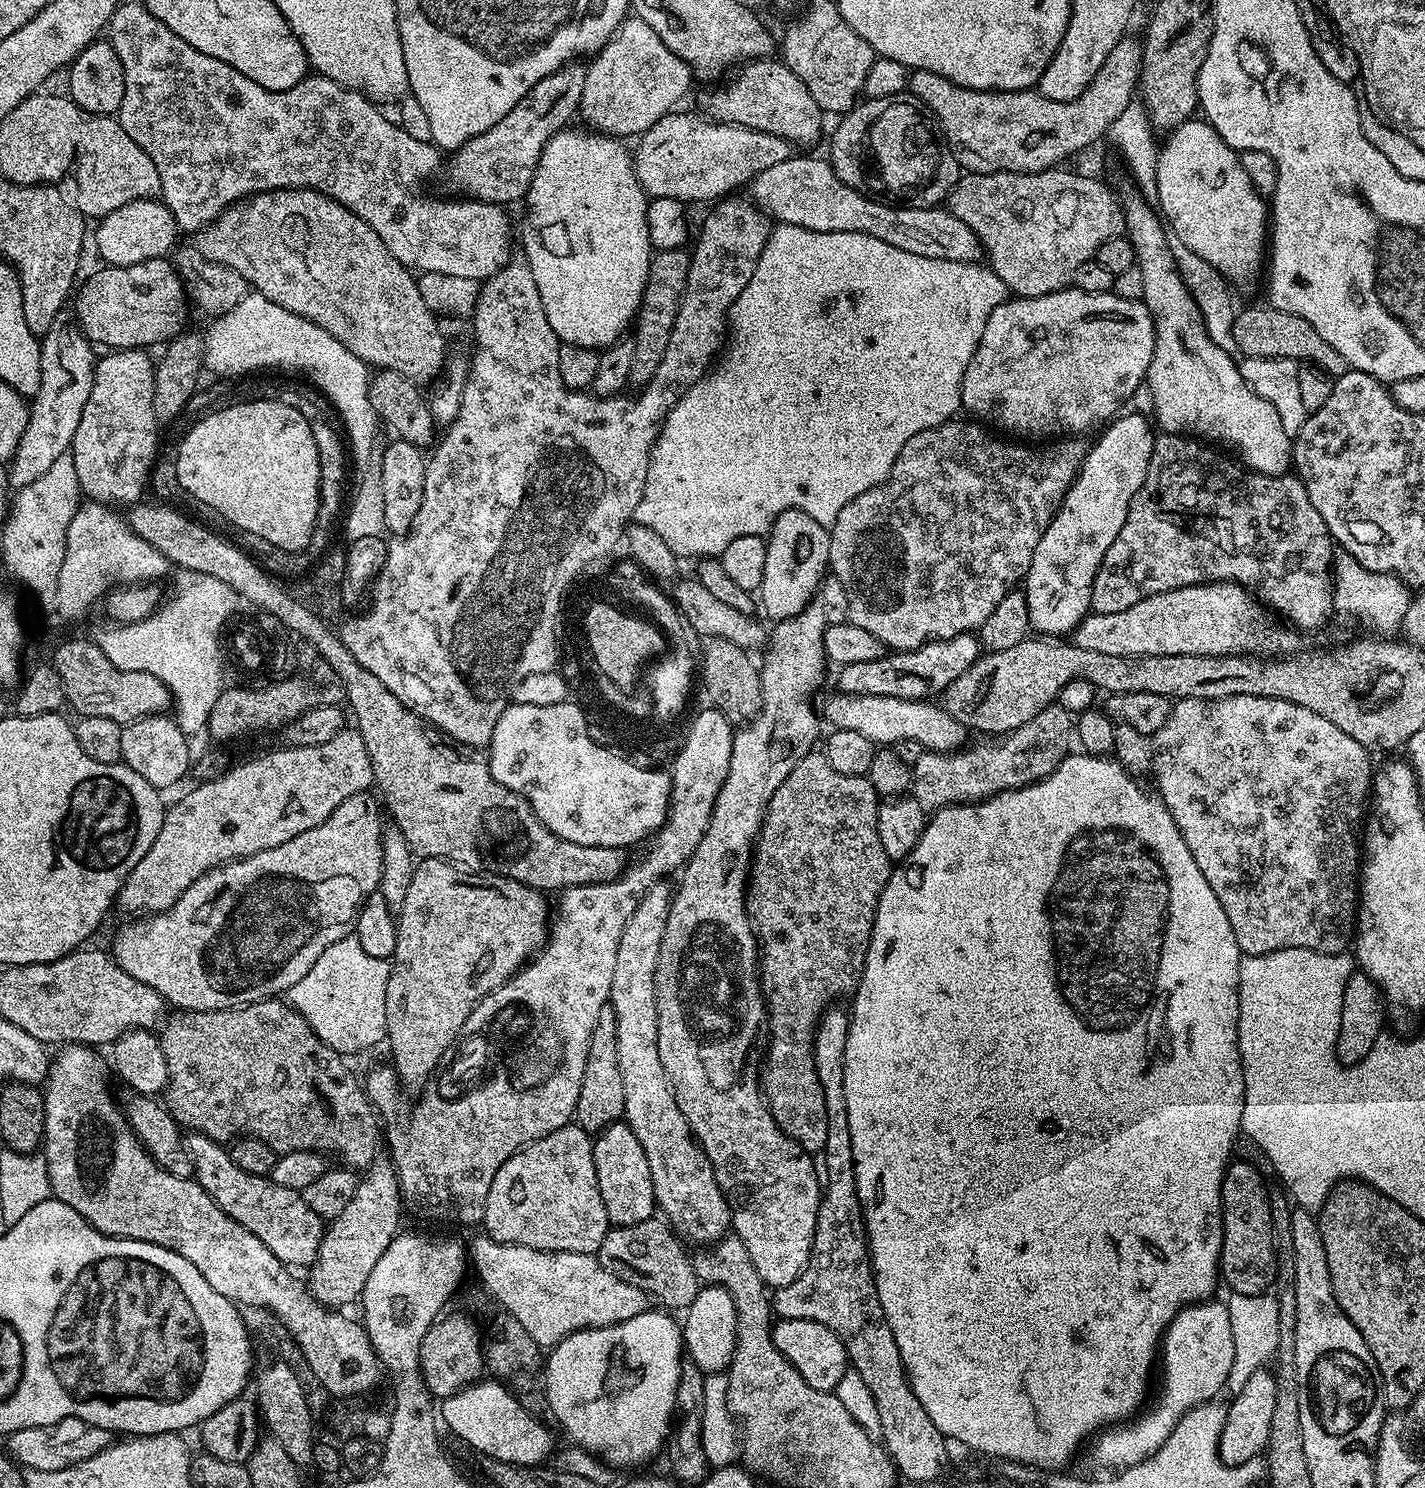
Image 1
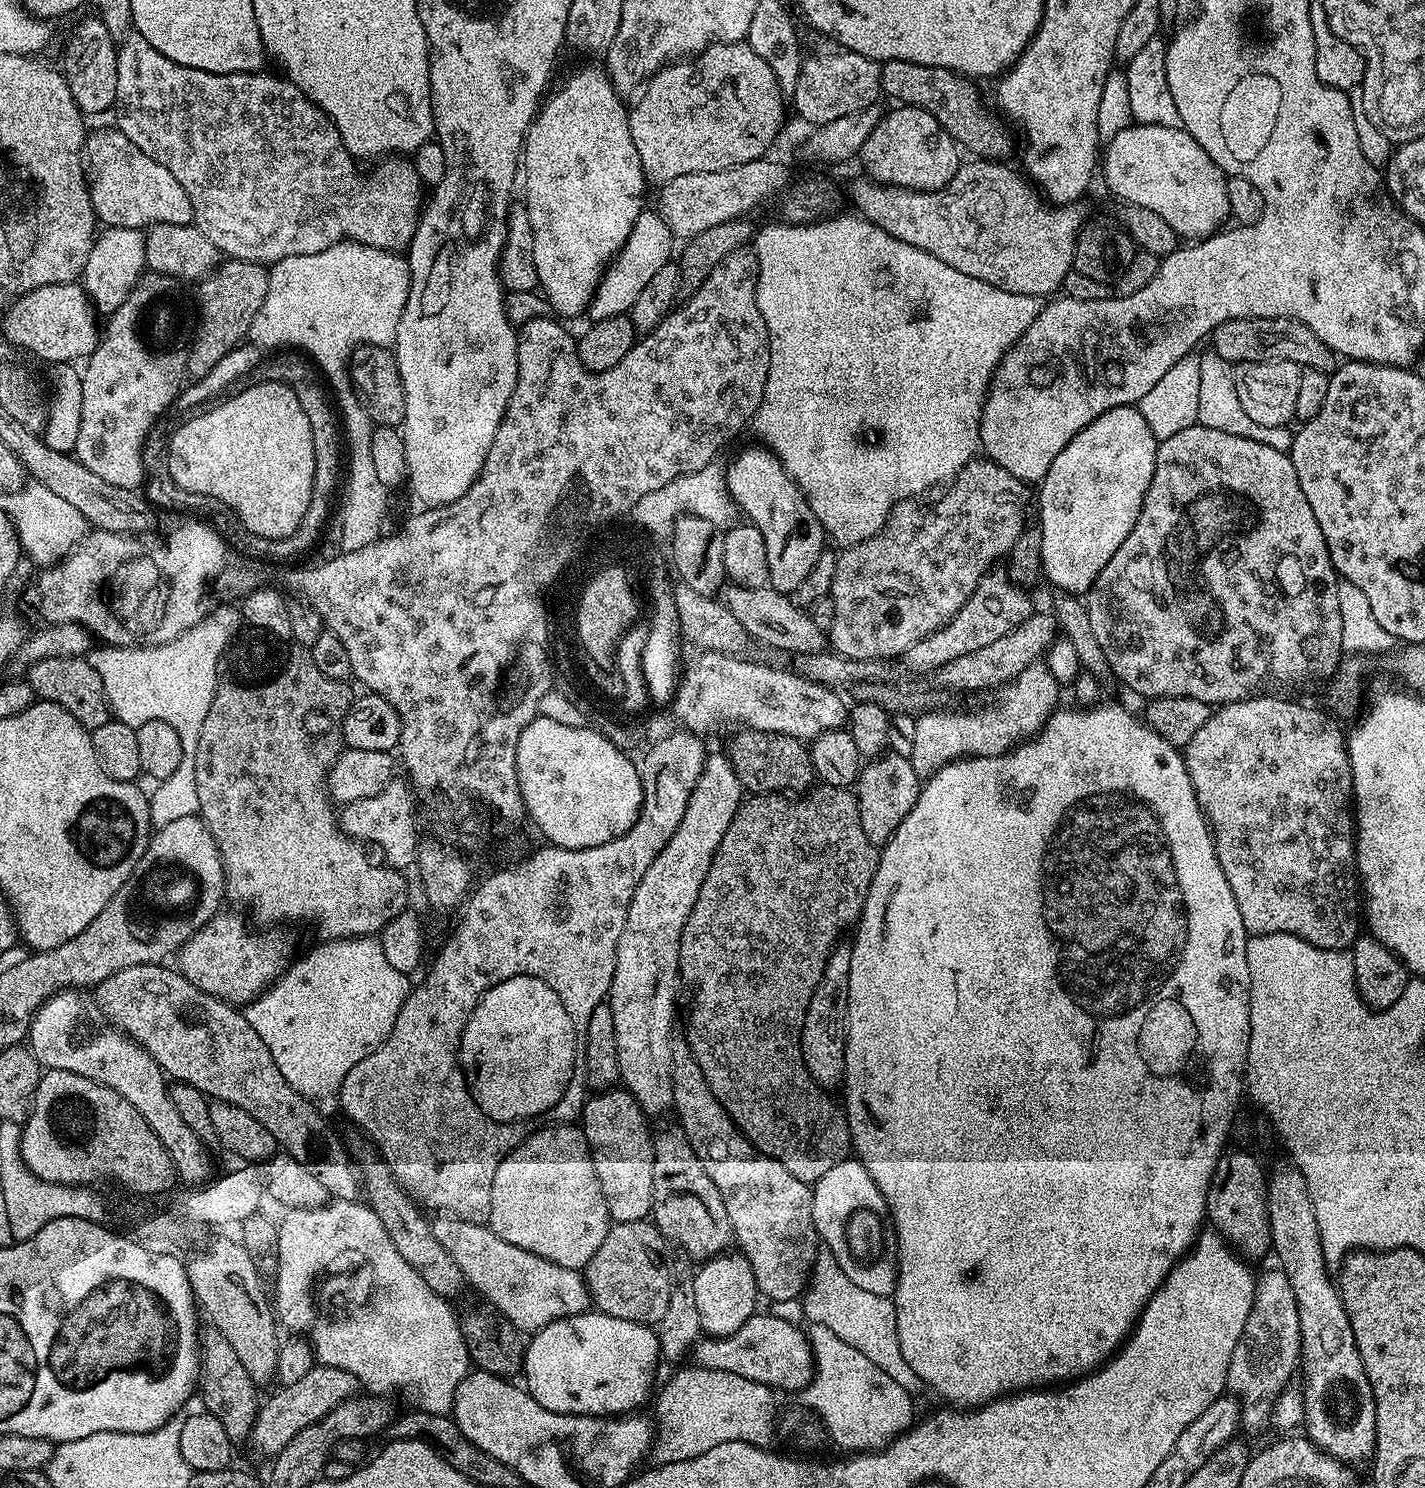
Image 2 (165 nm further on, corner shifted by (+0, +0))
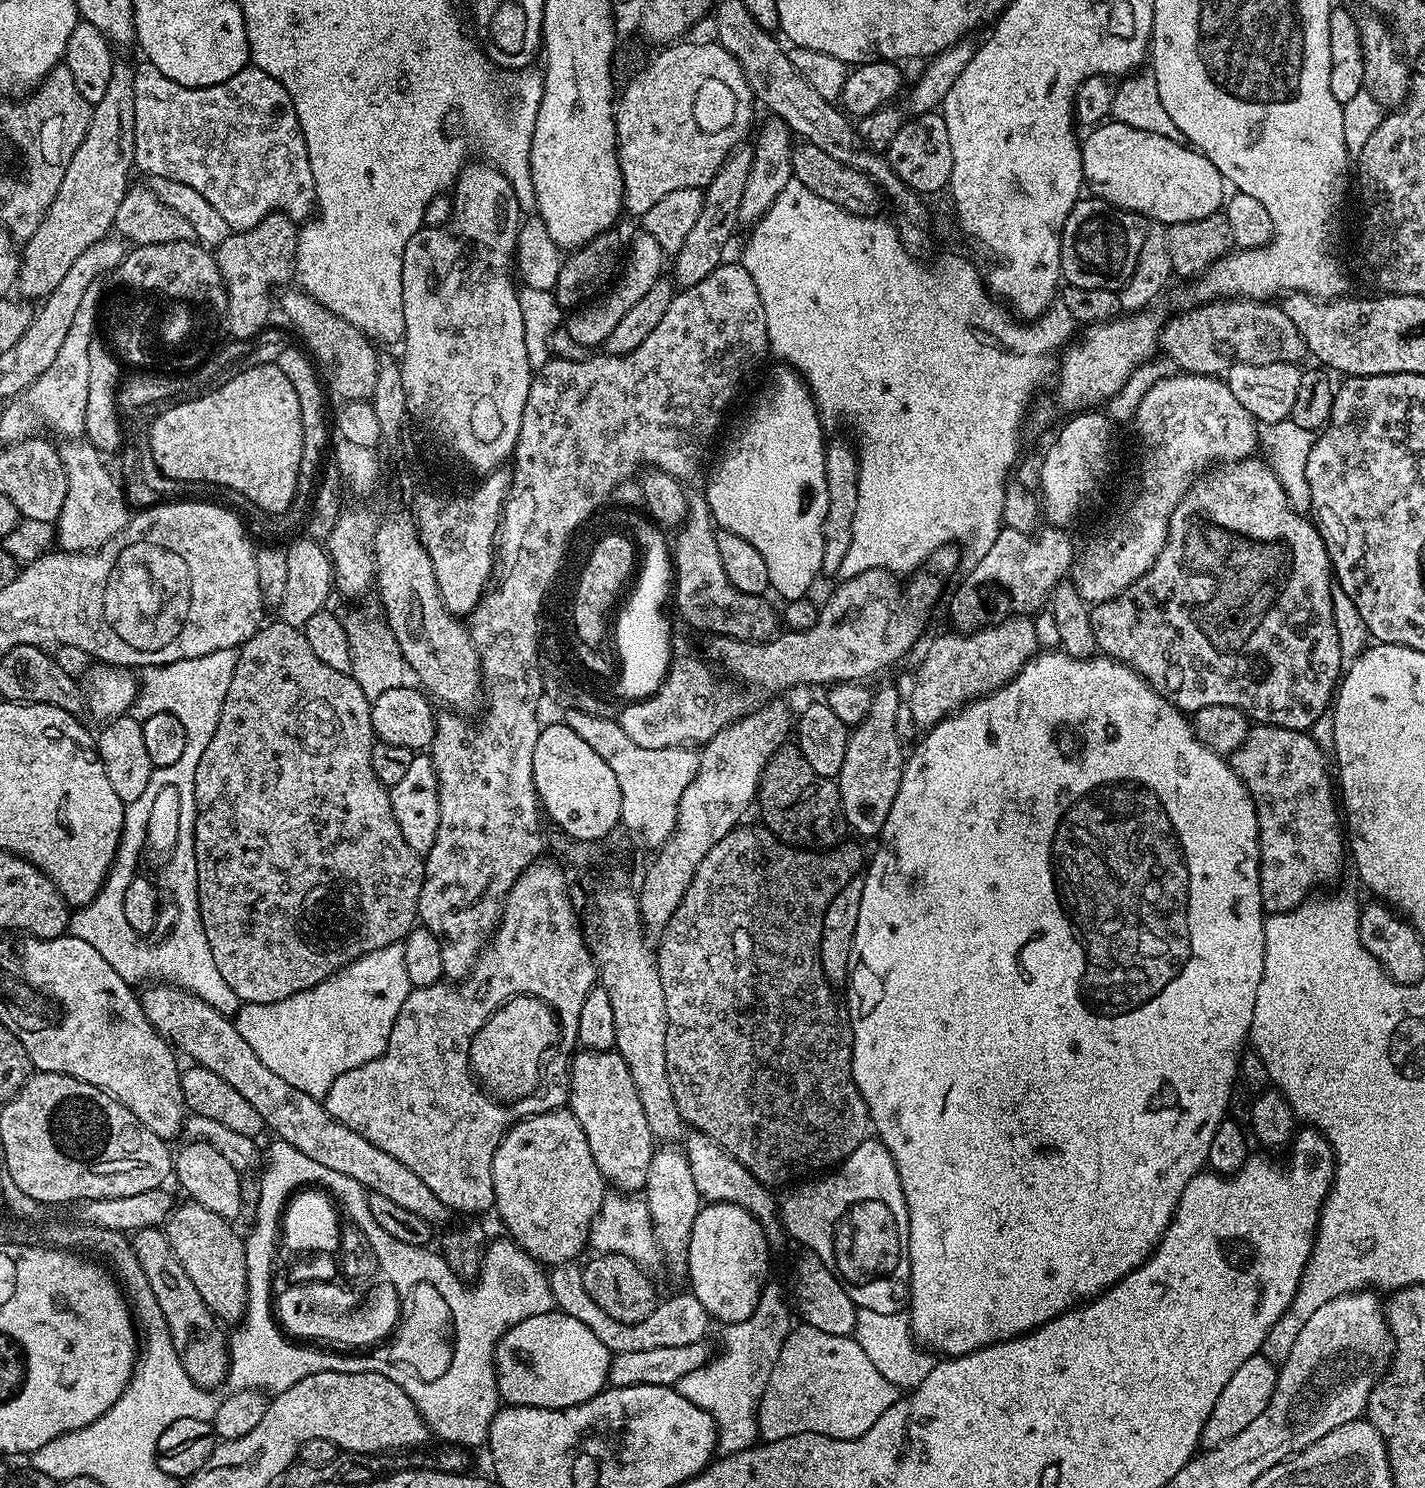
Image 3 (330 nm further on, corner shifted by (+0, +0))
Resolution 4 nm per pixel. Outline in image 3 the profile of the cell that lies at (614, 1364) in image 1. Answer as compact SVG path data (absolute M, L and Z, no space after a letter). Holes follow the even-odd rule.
M553 1310L518 1322L496 1344L496 1385L505 1405L569 1408L604 1391L613 1353L578 1318Z

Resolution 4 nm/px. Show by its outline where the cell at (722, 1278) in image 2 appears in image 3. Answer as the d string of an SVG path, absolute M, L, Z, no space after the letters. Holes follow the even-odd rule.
M705 1203L694 1218L694 1226L690 1234L690 1254L688 1255L687 1283L692 1295L706 1306L709 1317L713 1321L721 1320L721 1325L743 1322L754 1313L758 1306L768 1276L768 1247L770 1241L764 1234L764 1228L748 1211L737 1204Z

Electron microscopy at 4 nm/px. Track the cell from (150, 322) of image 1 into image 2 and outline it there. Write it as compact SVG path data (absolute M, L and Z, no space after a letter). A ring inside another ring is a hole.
M73 282L71 284L55 284L54 286L38 286L38 290L30 290L17 295L16 300L8 308L8 313L4 316L4 336L16 348L21 348L24 352L29 352L32 356L37 356L40 360L49 360L52 366L79 361L87 358L95 350L96 345L101 341L102 332L96 329L96 319L98 313L92 306L92 301L88 299L83 283Z

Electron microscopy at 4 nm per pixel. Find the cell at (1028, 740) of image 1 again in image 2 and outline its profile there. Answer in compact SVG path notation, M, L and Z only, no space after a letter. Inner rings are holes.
M1047 663L1026 666L1022 674L1010 680L995 693L996 701L973 712L936 712L929 710L916 716L914 754L910 757L914 774L922 778L933 776L939 768L963 760L966 756L1000 756L1011 752L1021 742L1033 737L1048 717L1057 711L1061 685L1050 674Z

